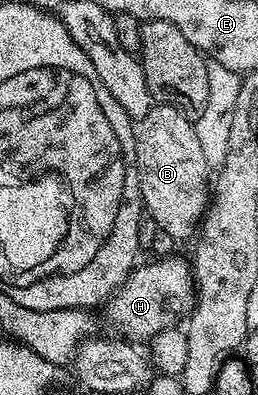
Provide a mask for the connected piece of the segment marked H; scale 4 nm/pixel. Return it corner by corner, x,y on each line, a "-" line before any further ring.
168,256
144,261
136,265
131,275
124,280
118,290
107,299
101,313
111,326
119,326
118,333
127,340
150,340
163,330
172,329
179,314
187,314
197,302
197,283
189,269
189,262
183,258

